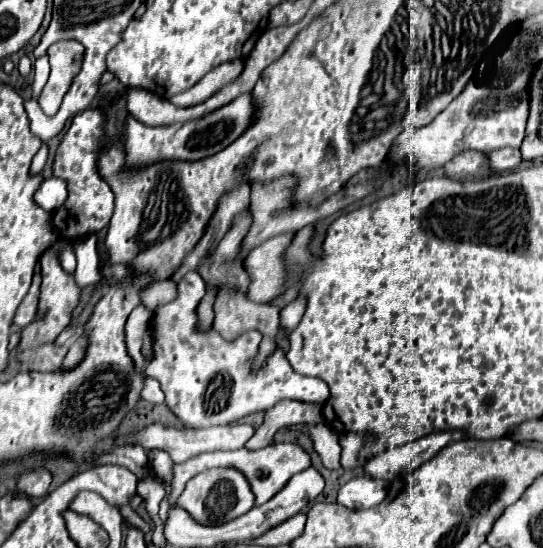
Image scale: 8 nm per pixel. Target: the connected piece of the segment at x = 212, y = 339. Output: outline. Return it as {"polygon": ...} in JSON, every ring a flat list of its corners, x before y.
{"polygon":[[250,213,240,215,234,221,232,229,226,233,226,239,220,241,212,257,204,261,200,271,186,275,178,283,178,297,162,305,152,319,152,325,156,329,156,353,144,373,160,381,160,387,166,395,166,405,178,419,184,421,184,427,206,429,228,425,254,411,266,411,282,399,324,403,330,395,324,381,298,375,280,349,276,349,258,371,252,371,250,361,256,355,258,343,262,339,258,331,246,331,236,341,228,343,214,329,210,333,202,333,196,325,194,309,204,295,206,283,214,283,218,289,222,285,236,285,246,293,248,275,242,263,234,263,234,259,240,251,240,241,246,235,250,223]]}

